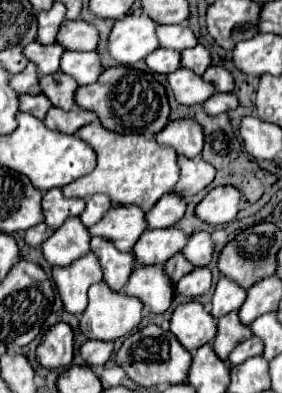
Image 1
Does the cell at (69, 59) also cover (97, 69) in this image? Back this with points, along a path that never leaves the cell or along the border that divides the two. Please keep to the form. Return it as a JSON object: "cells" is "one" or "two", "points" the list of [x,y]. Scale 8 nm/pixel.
{"cells":"one","points":[[96,63]]}

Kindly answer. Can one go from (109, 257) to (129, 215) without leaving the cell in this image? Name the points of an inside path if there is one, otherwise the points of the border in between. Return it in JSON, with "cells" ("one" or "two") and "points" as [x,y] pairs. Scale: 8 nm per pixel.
{"cells":"two","points":[[91,237],[106,237],[108,240],[113,240],[114,244],[122,252],[133,252]]}

